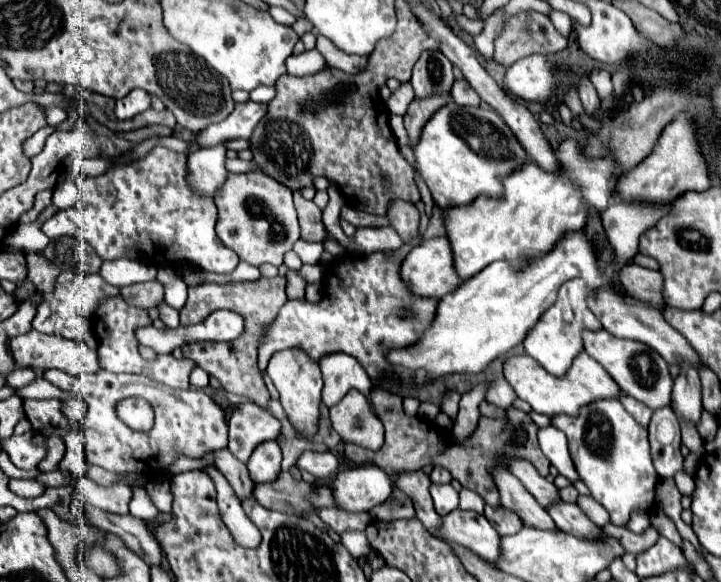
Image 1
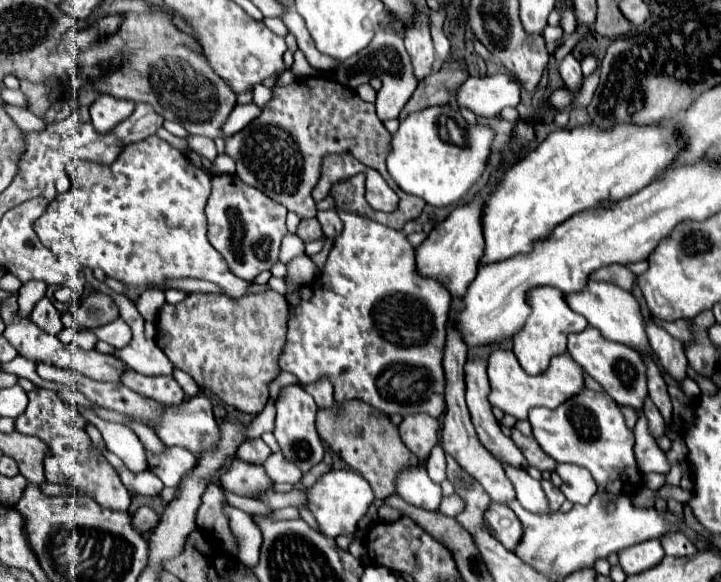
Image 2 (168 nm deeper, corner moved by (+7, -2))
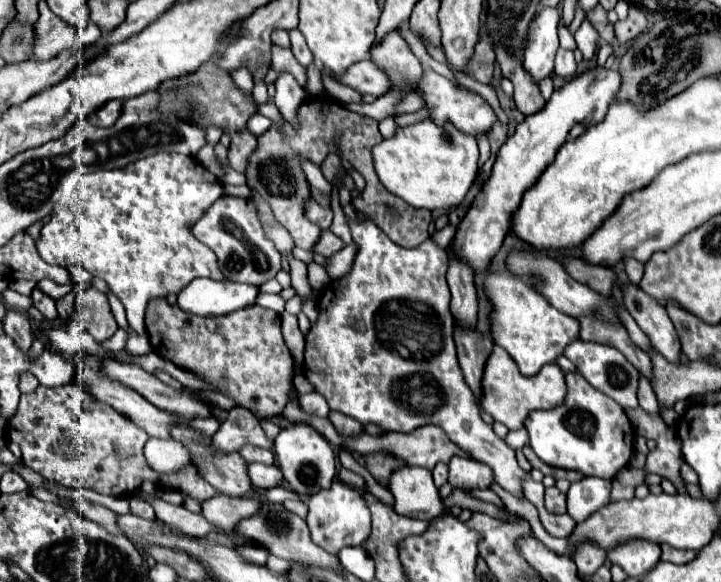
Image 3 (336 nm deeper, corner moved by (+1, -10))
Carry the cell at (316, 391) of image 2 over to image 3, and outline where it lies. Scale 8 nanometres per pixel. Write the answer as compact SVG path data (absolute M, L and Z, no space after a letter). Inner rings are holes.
M317 391L307 393L307 395L299 395L299 403L303 403L303 409L305 409L307 413L313 413L313 415L327 417L327 413L329 413L327 401L325 401L323 395L319 395Z

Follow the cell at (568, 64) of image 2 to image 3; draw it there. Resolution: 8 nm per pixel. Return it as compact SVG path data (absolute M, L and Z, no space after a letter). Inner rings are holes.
M559 49L557 57L555 57L555 75L565 79L565 77L573 77L575 71L577 71L577 63L575 63L573 51Z

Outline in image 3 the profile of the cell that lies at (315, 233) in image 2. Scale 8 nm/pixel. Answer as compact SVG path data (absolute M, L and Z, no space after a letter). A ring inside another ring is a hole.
M323 231L321 237L319 237L319 241L317 241L315 247L313 247L315 253L321 253L321 255L325 255L325 257L337 253L339 249L343 249L343 241L341 241L335 233L331 233L331 231Z

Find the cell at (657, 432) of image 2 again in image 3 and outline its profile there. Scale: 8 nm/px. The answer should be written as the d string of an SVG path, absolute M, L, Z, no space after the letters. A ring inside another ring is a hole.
M641 377L639 381L639 407L647 413L659 413L659 401L655 397L655 391L647 379Z

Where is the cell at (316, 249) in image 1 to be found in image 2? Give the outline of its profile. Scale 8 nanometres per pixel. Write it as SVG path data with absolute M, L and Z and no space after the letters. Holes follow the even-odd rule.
M287 235L281 243L281 251L279 251L279 261L283 261L285 265L297 257L297 255L303 255L303 241L297 237L297 235Z

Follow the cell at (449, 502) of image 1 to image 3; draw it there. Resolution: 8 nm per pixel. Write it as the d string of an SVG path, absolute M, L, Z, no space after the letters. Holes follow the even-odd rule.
M401 467L393 473L389 489L395 497L393 509L403 517L429 521L445 513L443 497L433 483L431 471L421 467Z

